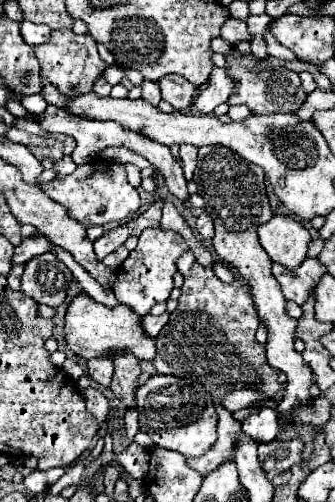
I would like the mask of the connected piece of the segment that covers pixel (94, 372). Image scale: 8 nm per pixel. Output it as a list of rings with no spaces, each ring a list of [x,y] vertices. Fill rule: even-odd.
[[[92,358],[88,360],[88,374],[92,376],[92,380],[96,380],[100,386],[108,388],[112,382],[112,374],[114,374],[114,364],[110,358]]]

